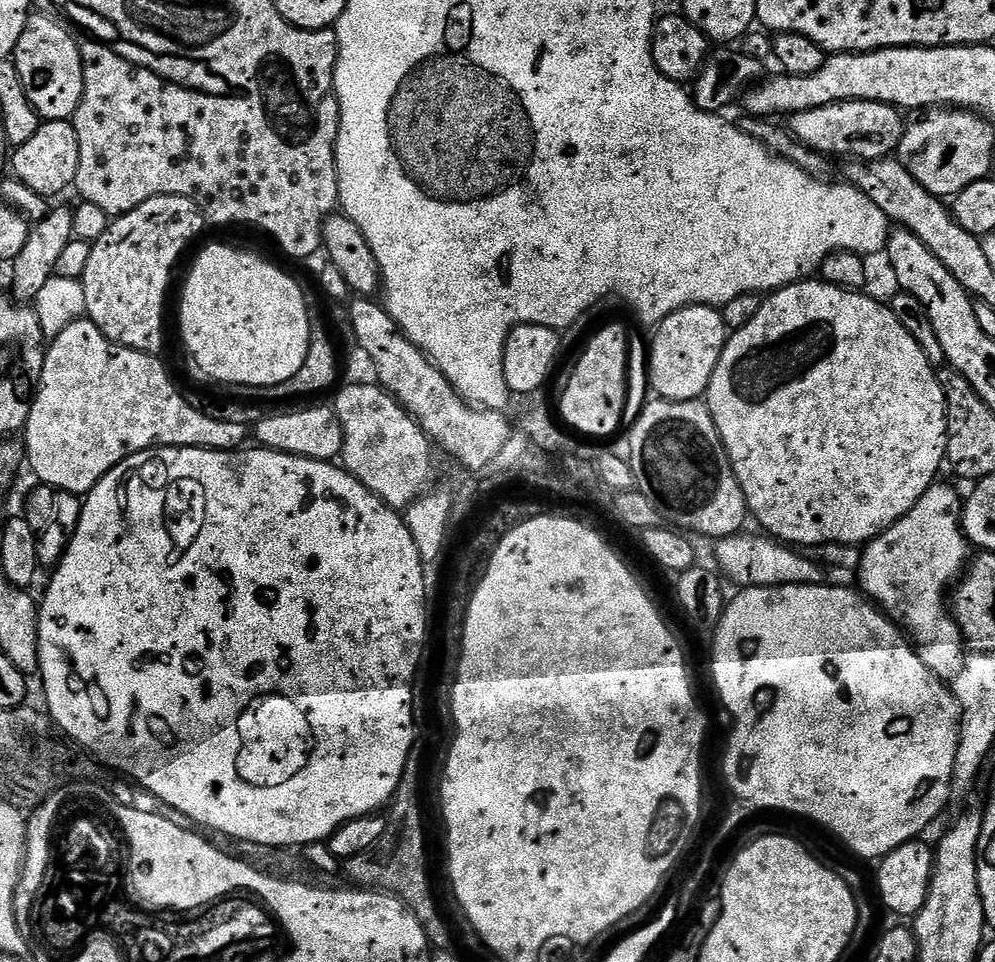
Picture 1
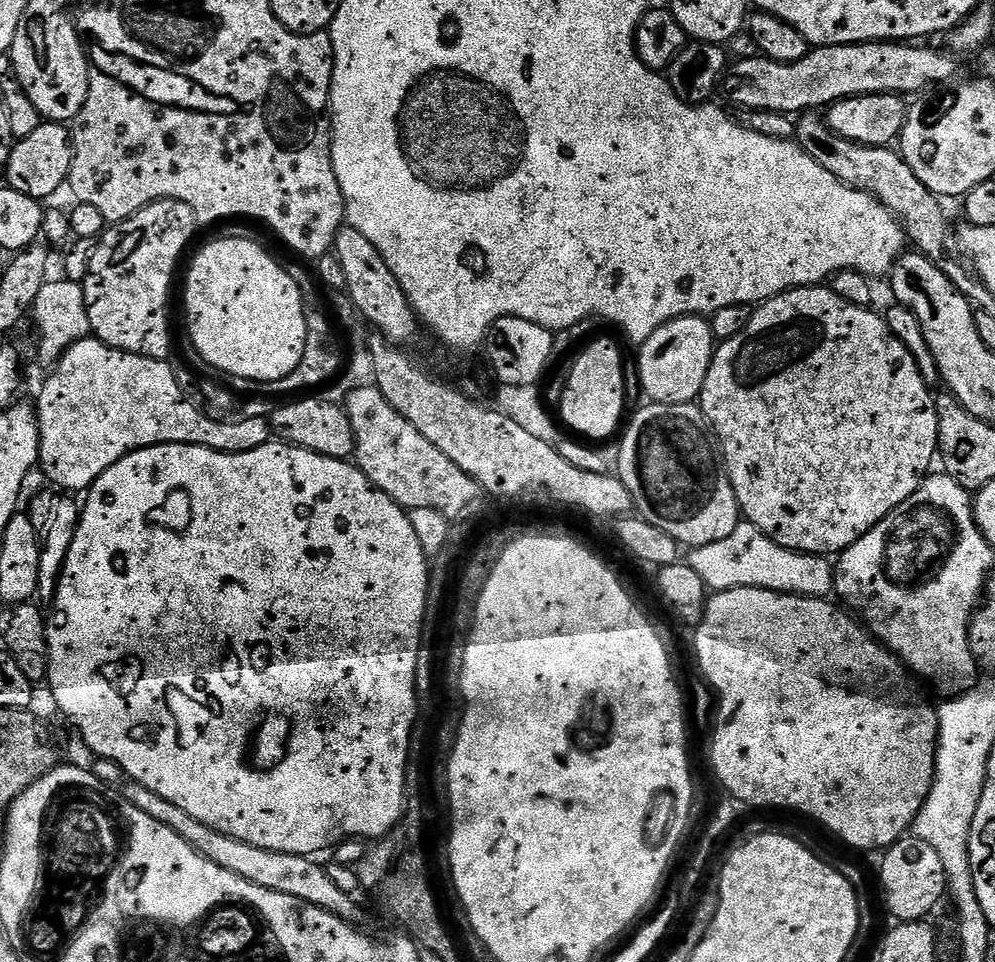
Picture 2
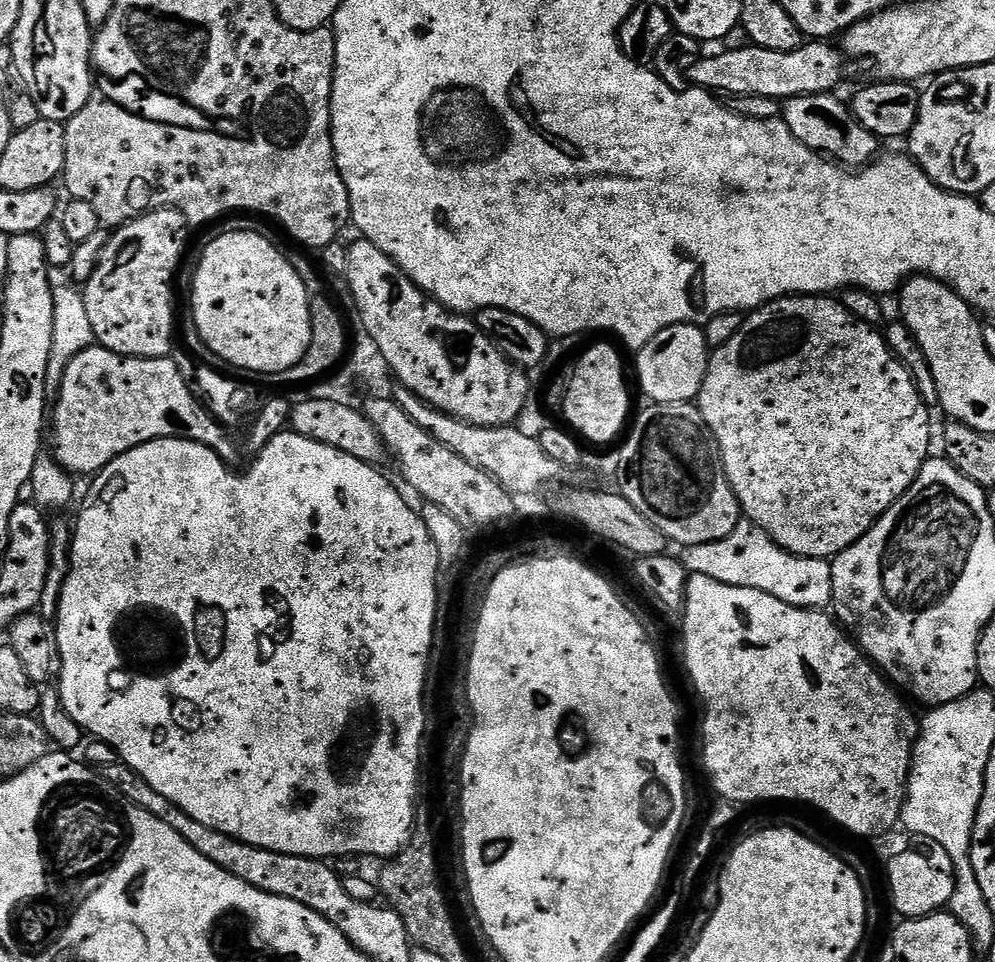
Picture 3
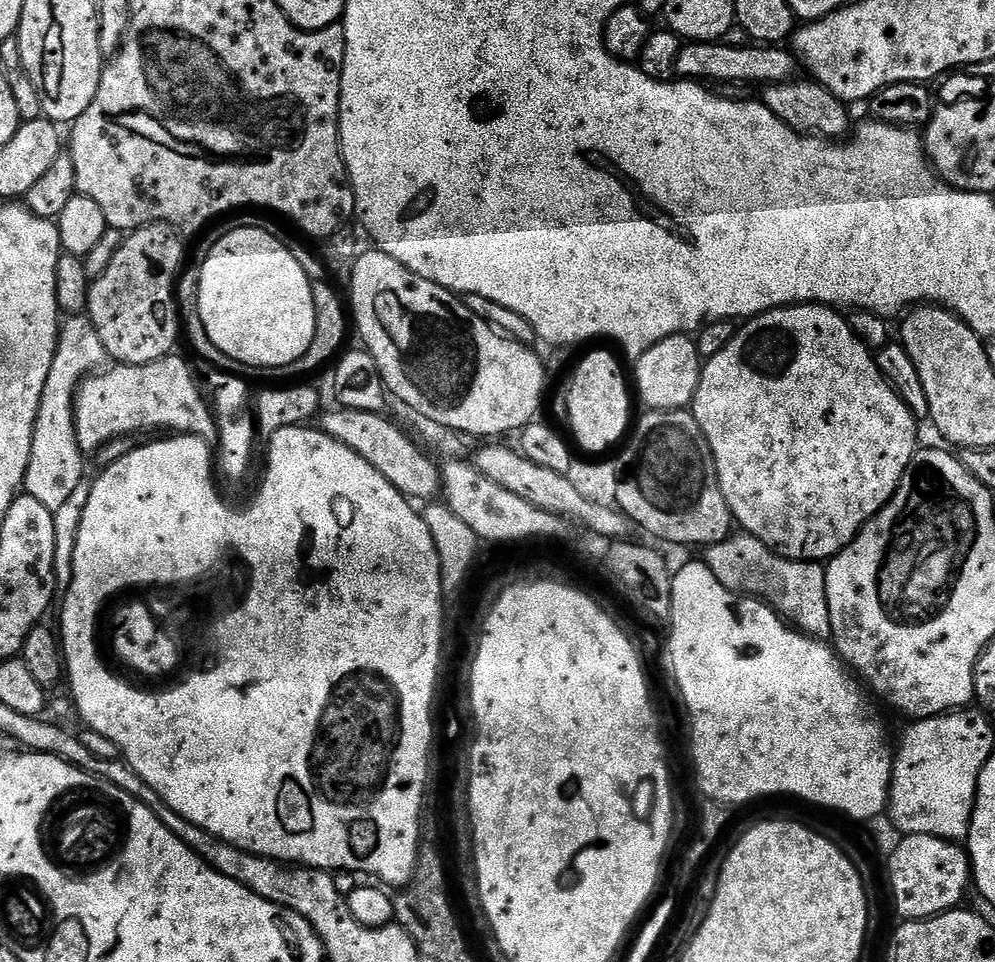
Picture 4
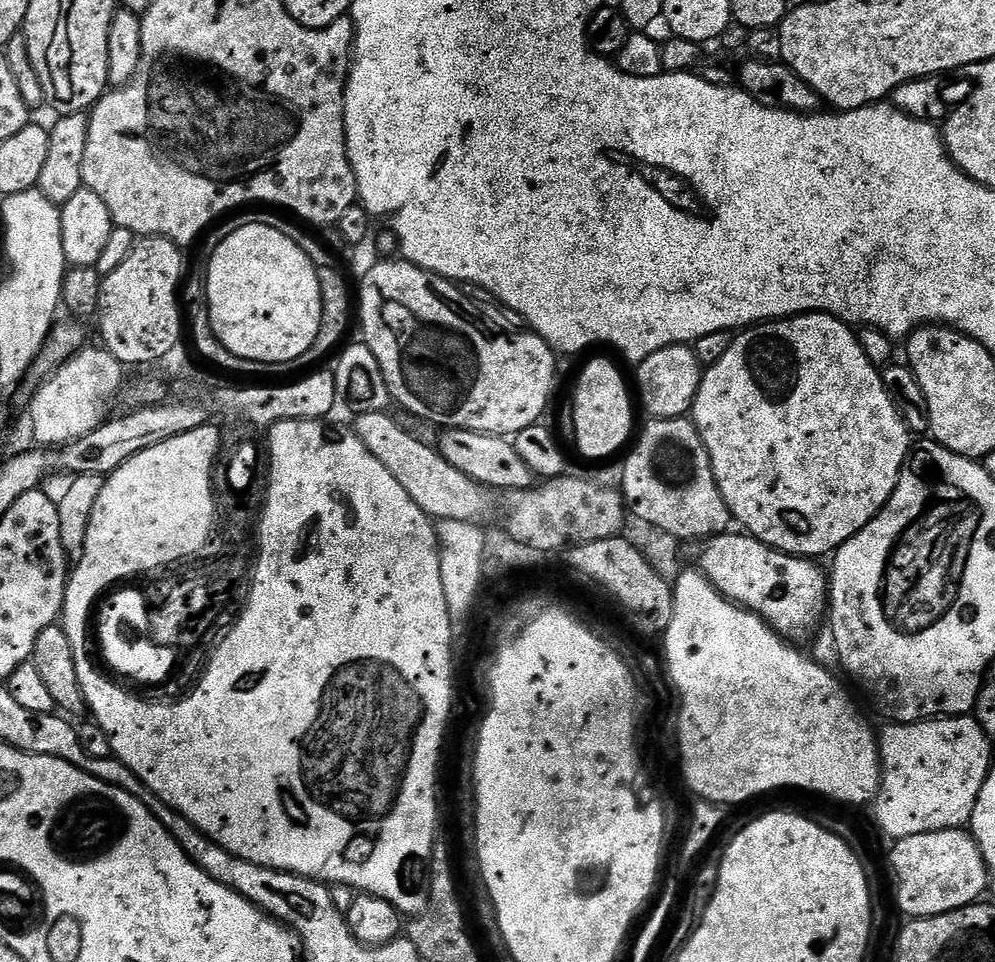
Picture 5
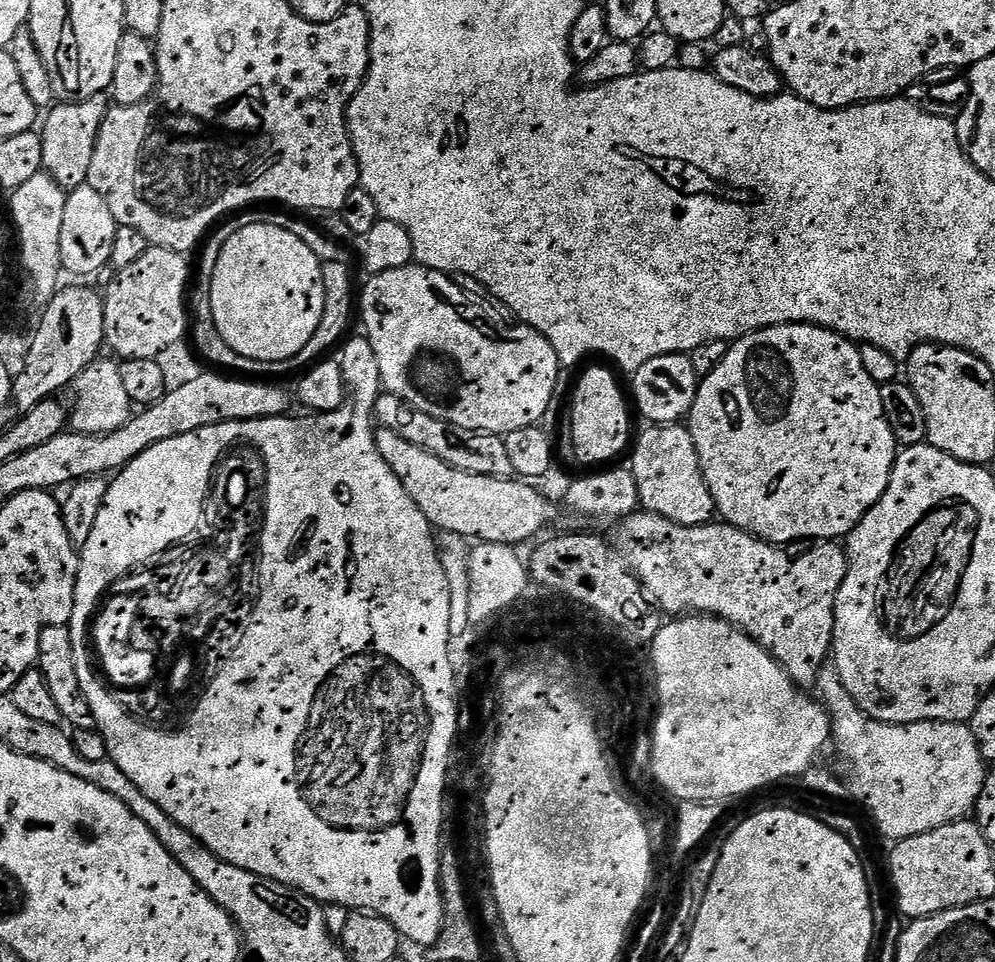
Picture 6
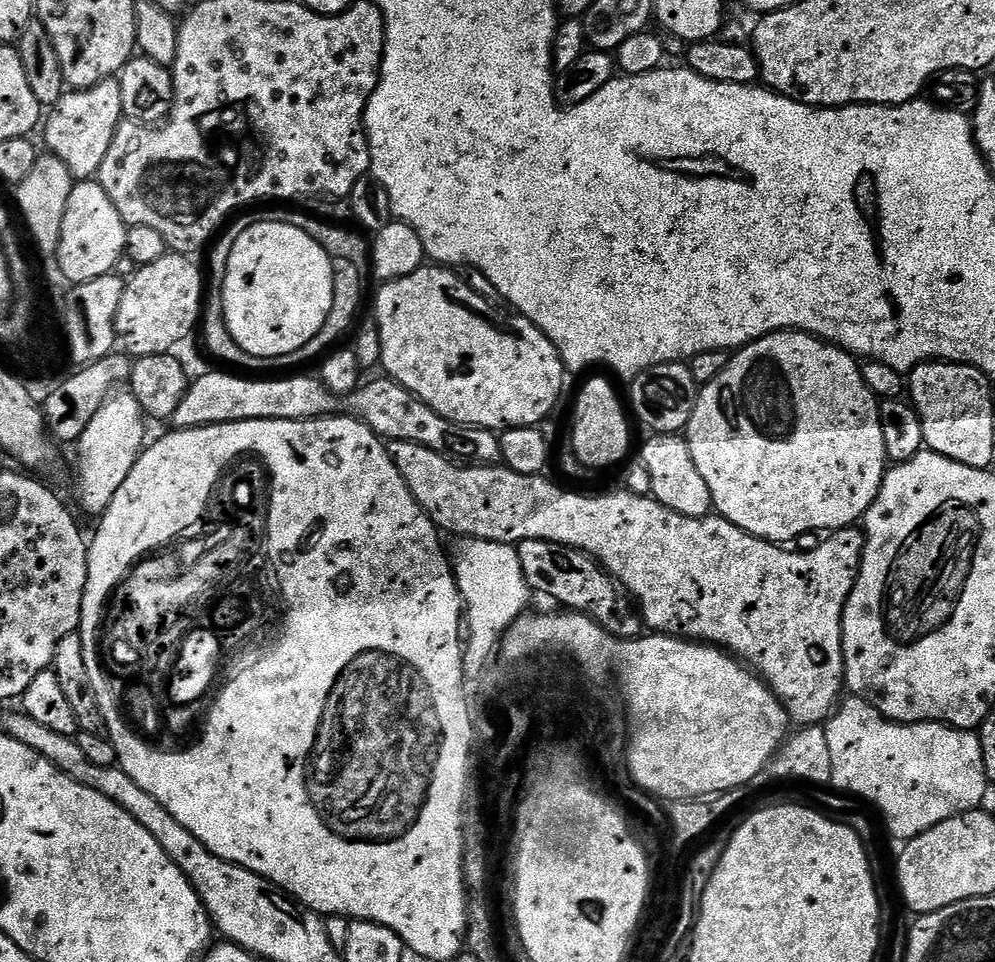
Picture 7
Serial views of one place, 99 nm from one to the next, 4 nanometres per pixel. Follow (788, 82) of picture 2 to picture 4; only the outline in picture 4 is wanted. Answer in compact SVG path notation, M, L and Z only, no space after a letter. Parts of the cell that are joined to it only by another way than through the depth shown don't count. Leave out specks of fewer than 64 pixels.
M688 42L681 47L676 59L676 76L684 82L721 80L724 84L740 84L743 80L760 83L760 86L780 84L797 75L798 60L791 51L783 52L780 46L749 46L739 48L721 42Z

